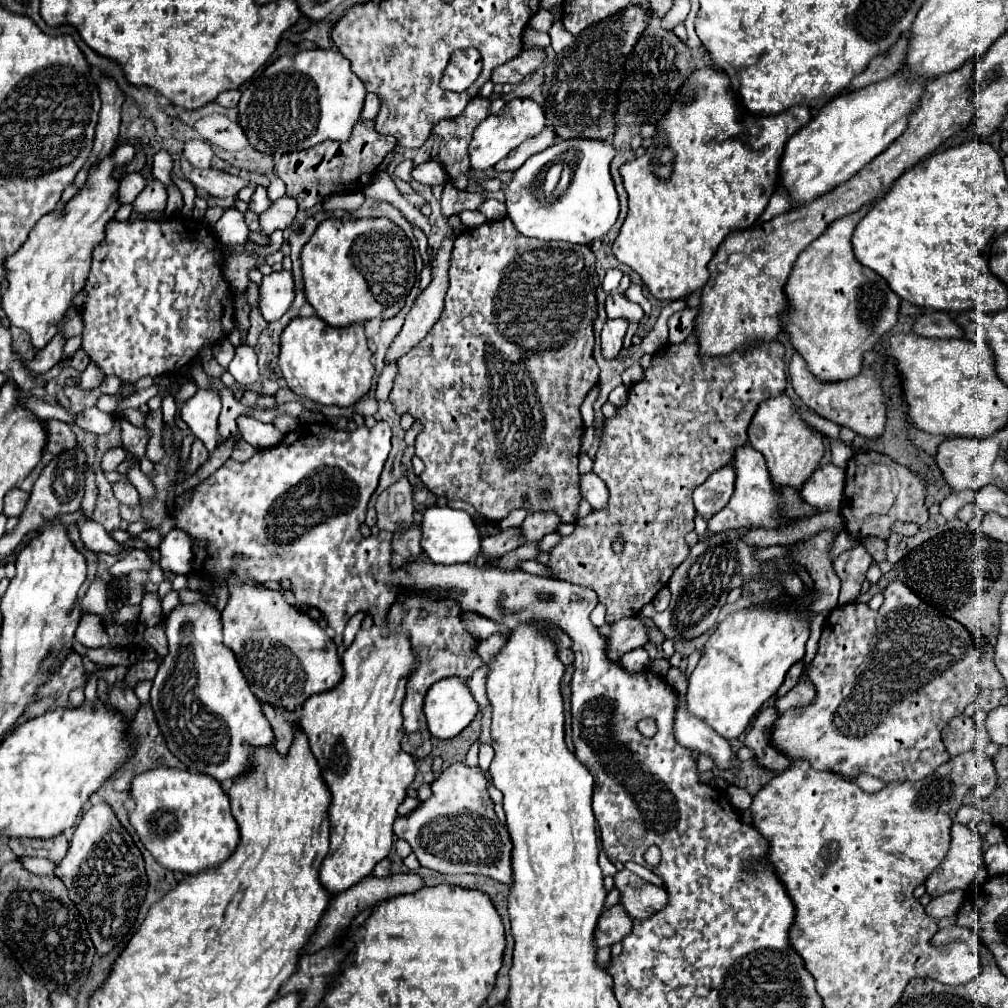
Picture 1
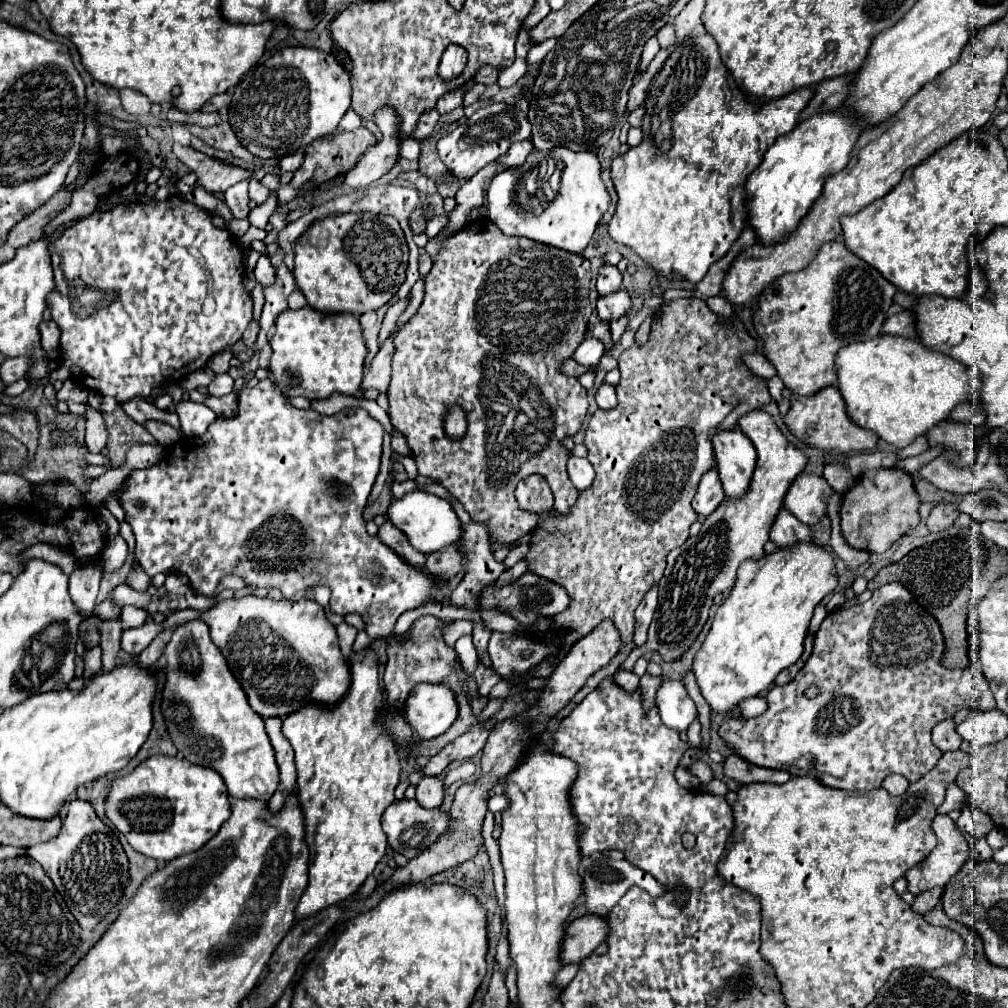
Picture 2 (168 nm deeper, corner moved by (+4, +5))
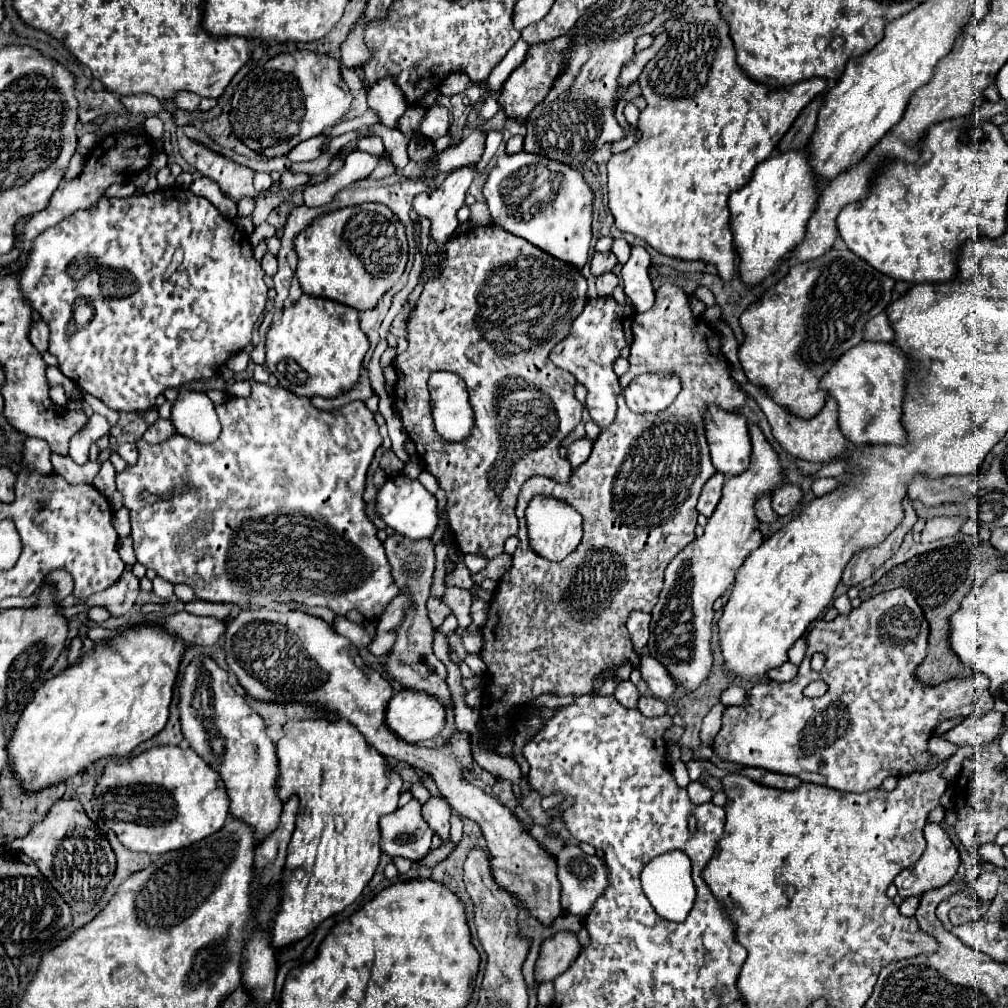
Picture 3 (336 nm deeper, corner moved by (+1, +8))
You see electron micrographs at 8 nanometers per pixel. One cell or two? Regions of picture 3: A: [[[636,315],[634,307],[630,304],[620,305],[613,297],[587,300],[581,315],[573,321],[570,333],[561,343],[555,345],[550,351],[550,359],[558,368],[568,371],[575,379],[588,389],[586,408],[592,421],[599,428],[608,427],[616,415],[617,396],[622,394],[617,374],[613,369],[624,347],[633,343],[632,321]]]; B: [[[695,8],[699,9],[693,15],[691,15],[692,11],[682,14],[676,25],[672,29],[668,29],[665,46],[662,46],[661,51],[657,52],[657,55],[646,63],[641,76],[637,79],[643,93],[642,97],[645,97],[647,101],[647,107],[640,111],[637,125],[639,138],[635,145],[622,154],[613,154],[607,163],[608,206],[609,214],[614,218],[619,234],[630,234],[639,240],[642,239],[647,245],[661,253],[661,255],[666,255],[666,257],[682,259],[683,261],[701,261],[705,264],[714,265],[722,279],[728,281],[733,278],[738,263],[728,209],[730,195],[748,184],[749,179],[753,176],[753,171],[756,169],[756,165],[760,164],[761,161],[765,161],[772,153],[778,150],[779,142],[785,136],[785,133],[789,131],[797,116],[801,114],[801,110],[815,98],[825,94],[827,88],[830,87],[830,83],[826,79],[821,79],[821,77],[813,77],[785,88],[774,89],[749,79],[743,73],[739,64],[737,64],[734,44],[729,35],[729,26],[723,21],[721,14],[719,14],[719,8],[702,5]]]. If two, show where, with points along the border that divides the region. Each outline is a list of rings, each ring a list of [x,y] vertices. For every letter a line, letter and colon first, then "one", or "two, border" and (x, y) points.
A: one
B: one

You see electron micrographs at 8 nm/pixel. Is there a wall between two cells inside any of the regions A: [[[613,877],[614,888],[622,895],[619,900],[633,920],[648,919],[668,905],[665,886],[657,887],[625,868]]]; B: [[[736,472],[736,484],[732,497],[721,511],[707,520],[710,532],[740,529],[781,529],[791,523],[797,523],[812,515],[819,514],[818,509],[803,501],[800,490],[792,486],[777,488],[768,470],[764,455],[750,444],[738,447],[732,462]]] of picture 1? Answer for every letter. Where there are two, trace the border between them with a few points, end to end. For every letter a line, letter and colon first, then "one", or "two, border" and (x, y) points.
A: one
B: one

